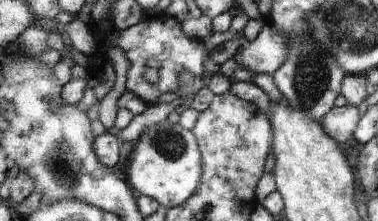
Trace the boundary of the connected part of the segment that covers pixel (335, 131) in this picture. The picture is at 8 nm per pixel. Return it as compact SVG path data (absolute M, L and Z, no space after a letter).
M352 105L334 107L322 120L324 133L338 143L346 143L353 137L358 121L361 119L358 108Z

